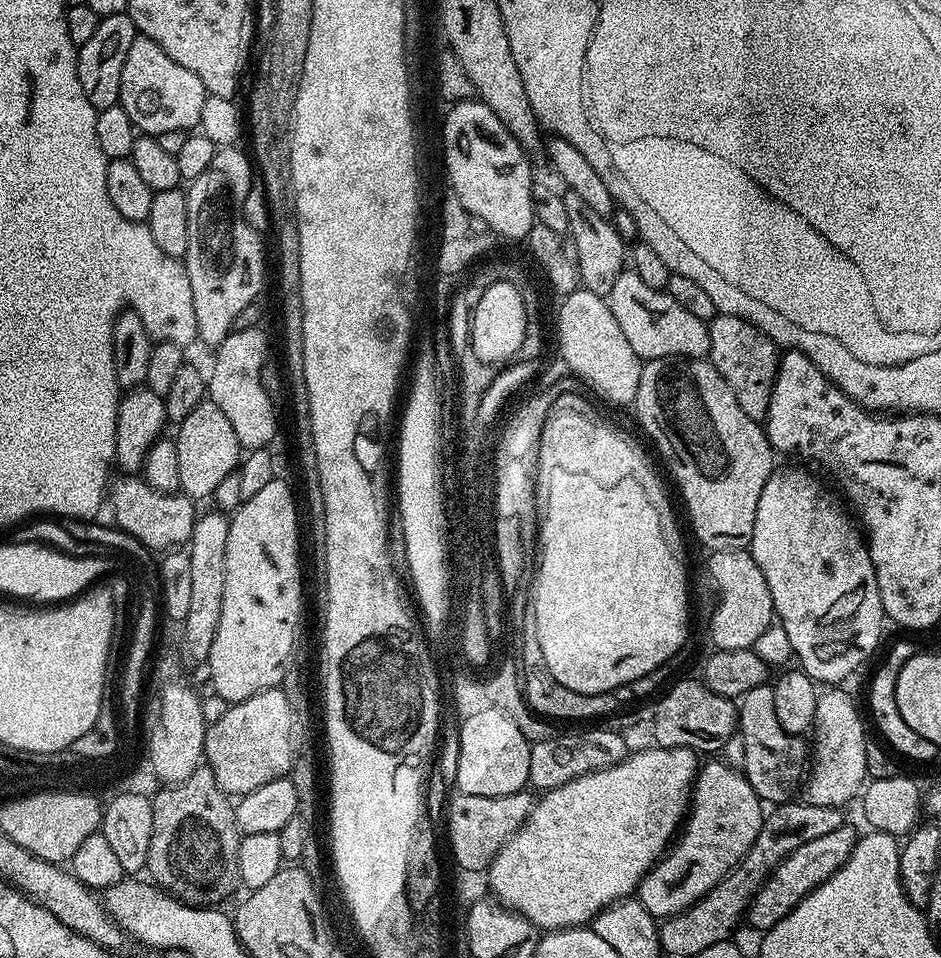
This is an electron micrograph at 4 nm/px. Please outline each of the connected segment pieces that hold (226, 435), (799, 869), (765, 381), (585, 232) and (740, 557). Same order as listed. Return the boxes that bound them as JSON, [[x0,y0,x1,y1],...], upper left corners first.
[[175,398,242,502],[747,826,858,930],[707,314,781,422],[563,191,626,297],[708,548,774,650]]

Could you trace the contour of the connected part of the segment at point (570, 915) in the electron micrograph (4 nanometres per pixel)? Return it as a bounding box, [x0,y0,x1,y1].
[486,746,698,930]

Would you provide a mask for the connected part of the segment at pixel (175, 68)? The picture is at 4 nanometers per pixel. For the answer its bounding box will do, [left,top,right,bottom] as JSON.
[119,35,205,138]

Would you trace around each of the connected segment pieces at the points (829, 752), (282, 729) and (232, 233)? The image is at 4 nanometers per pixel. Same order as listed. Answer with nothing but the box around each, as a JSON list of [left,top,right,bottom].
[[806,686,869,809],[204,687,294,797],[182,146,264,346]]

